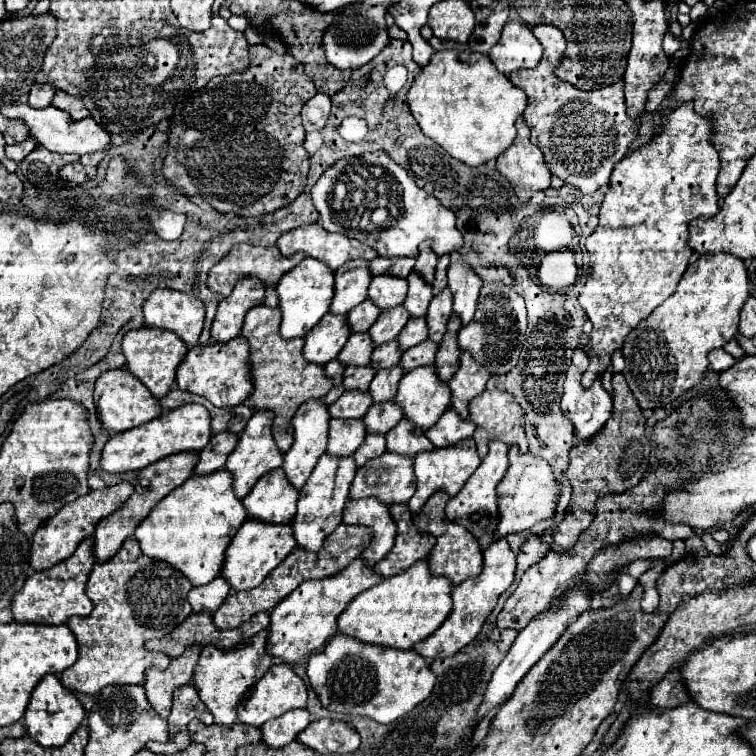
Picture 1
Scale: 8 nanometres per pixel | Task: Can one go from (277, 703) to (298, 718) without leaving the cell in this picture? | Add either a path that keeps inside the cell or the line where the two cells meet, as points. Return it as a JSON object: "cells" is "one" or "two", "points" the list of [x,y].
{"cells":"two","points":[[260,728],[268,720],[275,719],[275,717],[280,717],[281,715],[284,715],[285,713],[292,711],[293,709],[306,708]]}

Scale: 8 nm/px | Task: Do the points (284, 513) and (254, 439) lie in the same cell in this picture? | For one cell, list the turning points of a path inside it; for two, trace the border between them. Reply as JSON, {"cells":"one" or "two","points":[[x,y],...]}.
{"cells":"two","points":[[242,500],[249,495],[257,481],[263,478],[263,475],[273,471],[273,469],[282,467]]}

